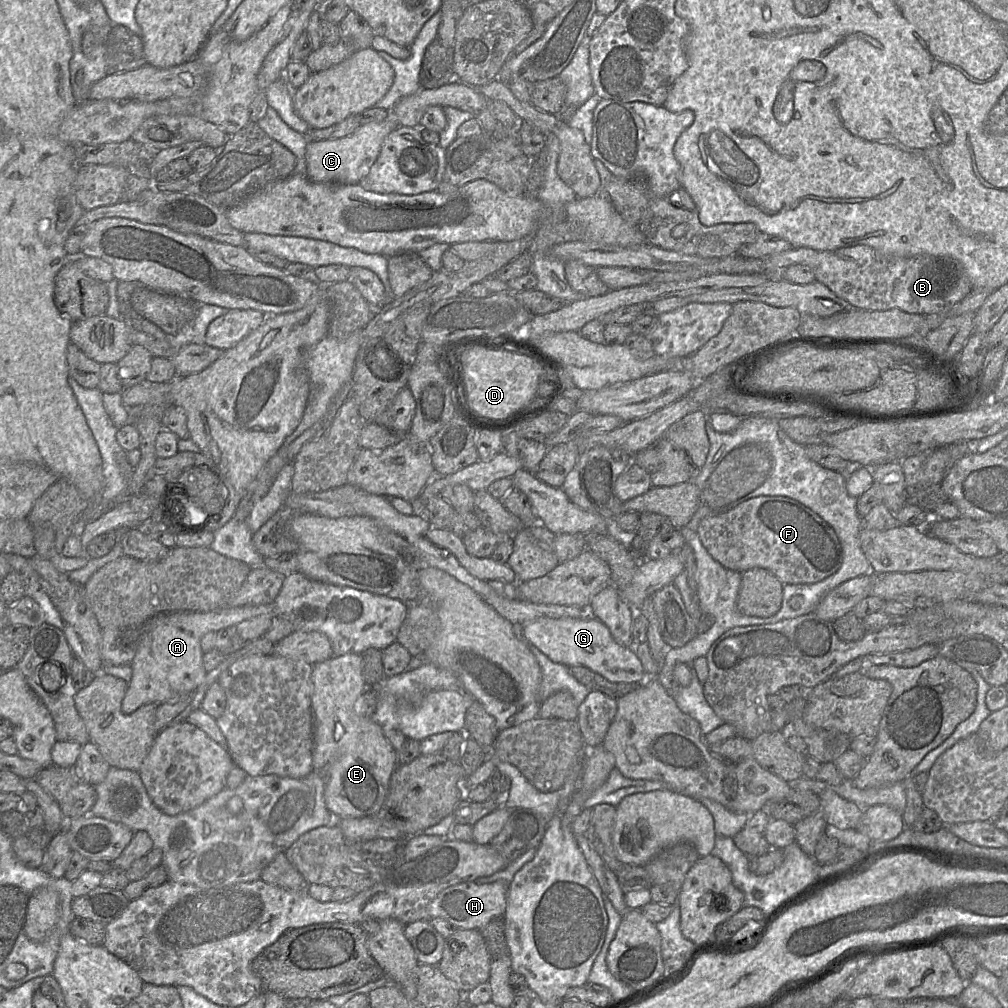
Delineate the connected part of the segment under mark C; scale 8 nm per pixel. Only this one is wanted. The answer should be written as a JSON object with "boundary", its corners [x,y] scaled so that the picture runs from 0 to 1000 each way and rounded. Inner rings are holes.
{"boundary":[[[387,115],[376,121],[354,126],[347,134],[335,138],[307,140],[304,145],[304,175],[311,181],[355,183],[366,172],[373,160],[382,136],[391,129],[394,121]]]}

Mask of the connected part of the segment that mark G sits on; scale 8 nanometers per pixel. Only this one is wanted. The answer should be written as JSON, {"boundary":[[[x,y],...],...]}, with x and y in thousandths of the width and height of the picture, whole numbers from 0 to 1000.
{"boundary":[[[583,606],[576,613],[534,613],[514,623],[523,638],[532,641],[551,658],[563,662],[579,661],[610,678],[637,679],[641,676],[641,668],[630,644],[613,639],[603,622]]]}

